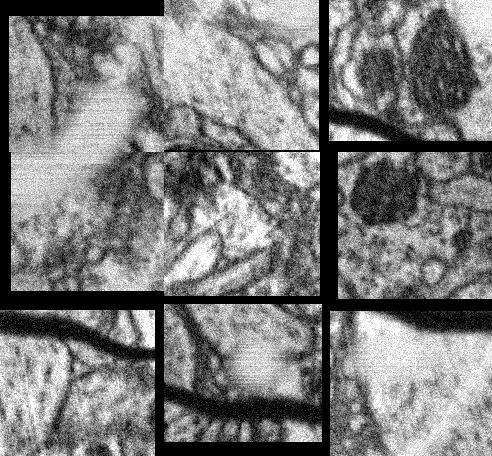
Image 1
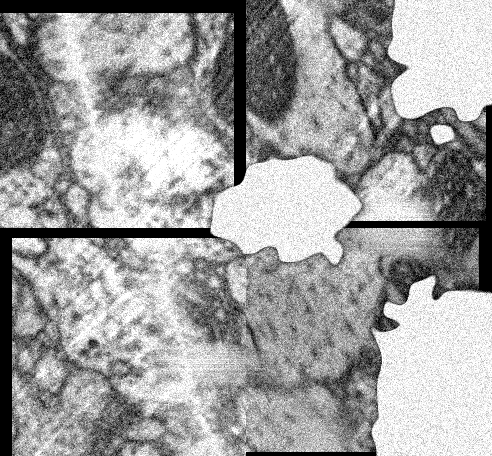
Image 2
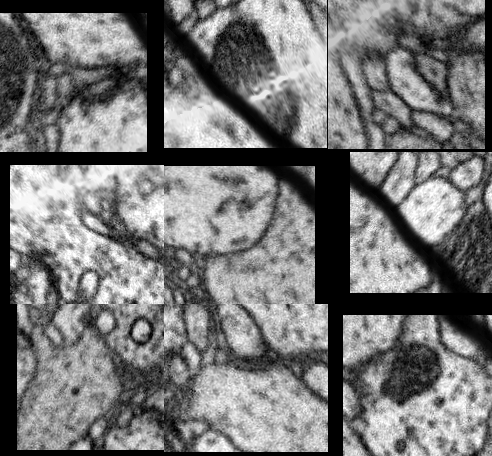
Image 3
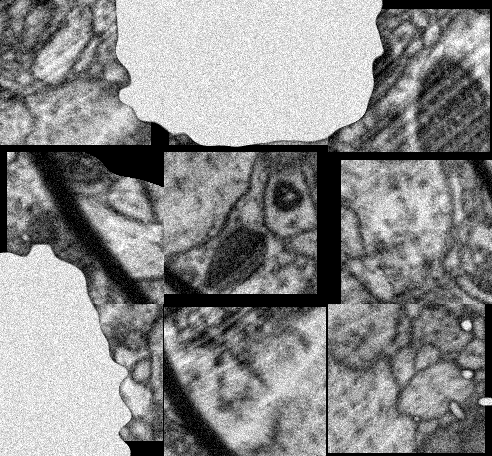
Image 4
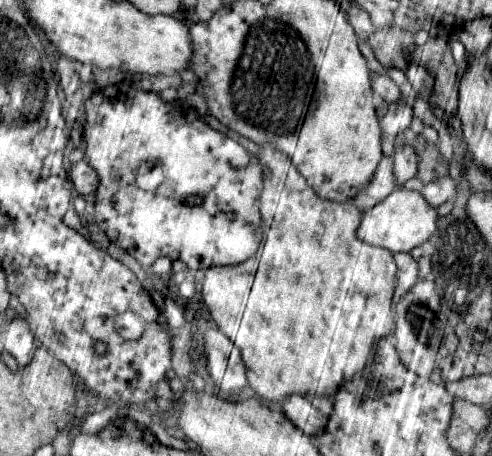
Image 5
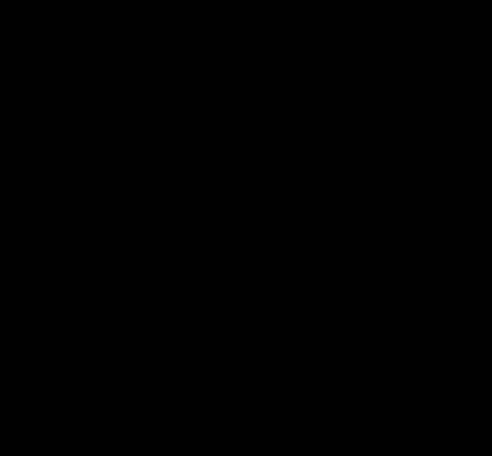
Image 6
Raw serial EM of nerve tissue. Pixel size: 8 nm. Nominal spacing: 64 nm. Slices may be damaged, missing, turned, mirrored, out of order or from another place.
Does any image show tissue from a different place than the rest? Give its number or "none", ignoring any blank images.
none

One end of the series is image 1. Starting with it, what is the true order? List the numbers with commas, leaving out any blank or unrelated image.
1, 4, 3, 5, 2

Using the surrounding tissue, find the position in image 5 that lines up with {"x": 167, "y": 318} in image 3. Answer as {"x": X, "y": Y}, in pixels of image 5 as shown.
{"x": 147, "y": 337}

